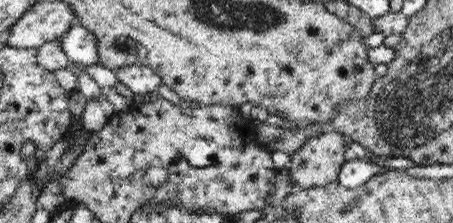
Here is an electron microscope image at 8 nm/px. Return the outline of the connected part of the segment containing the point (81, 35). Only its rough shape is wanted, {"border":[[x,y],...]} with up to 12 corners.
{"border":[[81,24],[61,38],[73,63],[101,63],[99,38]]}

